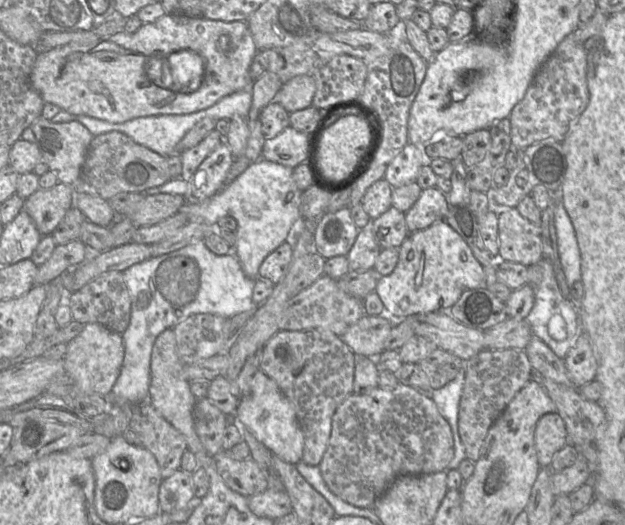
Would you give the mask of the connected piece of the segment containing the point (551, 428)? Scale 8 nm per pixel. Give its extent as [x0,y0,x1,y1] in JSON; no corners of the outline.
[534,412,568,467]

